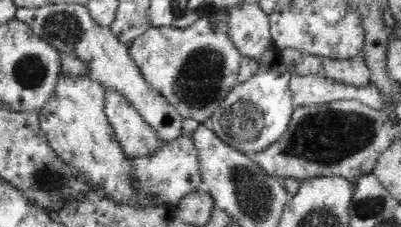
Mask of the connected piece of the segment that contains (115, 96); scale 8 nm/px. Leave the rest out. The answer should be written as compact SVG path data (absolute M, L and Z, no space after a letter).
M103 85L103 91L105 115L124 155L127 158L154 155L163 143L152 126L145 122L142 113L116 87Z

